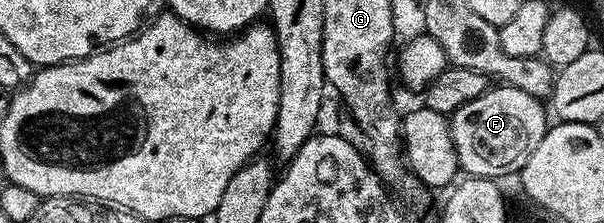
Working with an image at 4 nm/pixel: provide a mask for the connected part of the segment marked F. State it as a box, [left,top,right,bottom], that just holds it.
[449,85,548,181]

